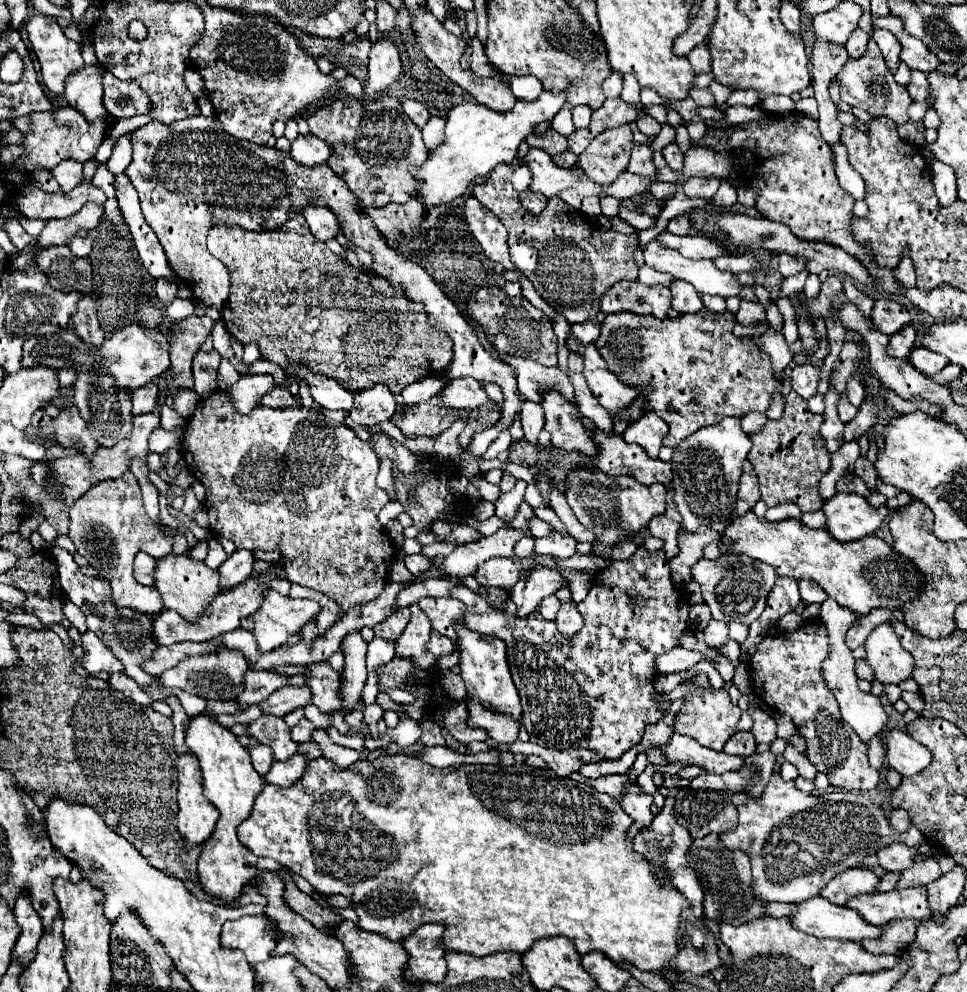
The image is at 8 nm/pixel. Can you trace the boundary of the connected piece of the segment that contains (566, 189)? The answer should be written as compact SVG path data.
M530 148L526 156L526 166L532 170L532 184L530 190L544 194L544 196L558 196L562 198L568 206L580 208L580 200L586 196L598 196L600 186L590 182L588 178L576 180L574 174L570 174L564 168L558 168L552 158L540 150L540 148Z

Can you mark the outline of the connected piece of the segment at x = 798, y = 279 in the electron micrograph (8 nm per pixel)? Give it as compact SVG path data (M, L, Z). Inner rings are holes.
M802 270L800 274L796 274L796 276L790 276L790 278L784 278L784 282L782 282L782 288L780 288L780 296L796 296L798 292L802 292L802 288L804 288L804 282L806 282L806 278L808 278L808 270Z

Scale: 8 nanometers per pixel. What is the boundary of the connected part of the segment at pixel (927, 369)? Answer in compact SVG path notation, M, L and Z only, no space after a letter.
M916 346L908 358L908 362L912 366L916 366L920 372L924 372L928 378L932 378L936 372L940 372L946 364L948 364L948 358L944 358L942 354L938 352L932 352L932 350L924 350L924 346Z

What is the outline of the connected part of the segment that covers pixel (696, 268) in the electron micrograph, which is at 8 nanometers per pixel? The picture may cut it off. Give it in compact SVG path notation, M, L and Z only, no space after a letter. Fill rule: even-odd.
M652 240L650 244L646 244L644 248L644 260L648 266L652 266L654 270L660 270L660 272L668 272L672 274L674 278L680 278L680 280L686 280L690 282L700 294L718 294L718 296L740 296L740 298L748 298L748 300L754 300L754 292L752 288L748 286L742 286L738 284L738 280L730 274L730 272L720 272L712 260L688 260L684 258L678 250L672 250L672 248L664 248L658 240Z

